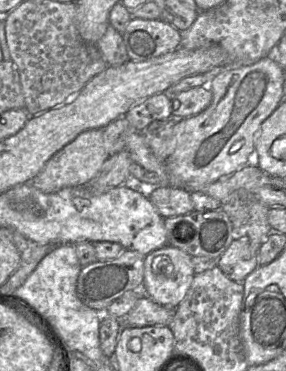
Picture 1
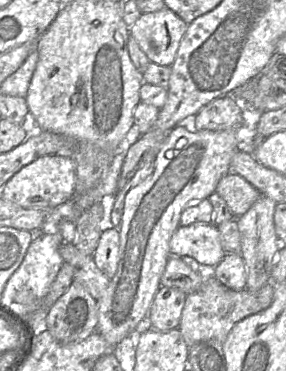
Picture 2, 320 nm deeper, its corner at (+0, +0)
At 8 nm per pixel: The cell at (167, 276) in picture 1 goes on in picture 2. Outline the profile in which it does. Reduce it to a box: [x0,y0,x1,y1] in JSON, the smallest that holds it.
[149,286,186,331]

